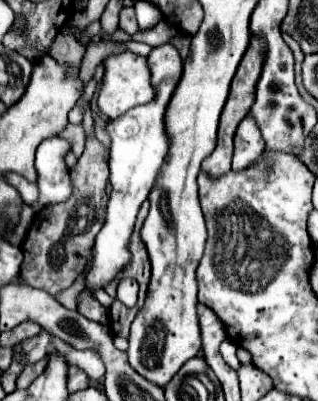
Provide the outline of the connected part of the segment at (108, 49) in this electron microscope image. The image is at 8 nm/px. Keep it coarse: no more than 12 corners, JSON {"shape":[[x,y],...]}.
{"shape":[[90,42],[80,80],[88,82],[104,58],[124,52],[124,42]]}

